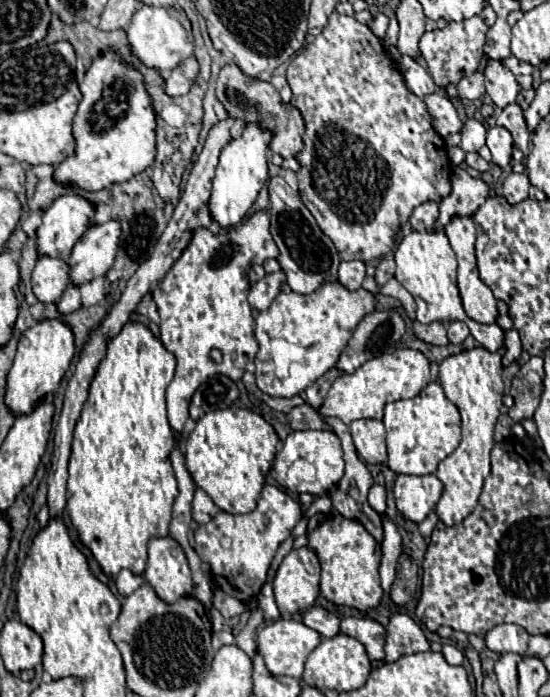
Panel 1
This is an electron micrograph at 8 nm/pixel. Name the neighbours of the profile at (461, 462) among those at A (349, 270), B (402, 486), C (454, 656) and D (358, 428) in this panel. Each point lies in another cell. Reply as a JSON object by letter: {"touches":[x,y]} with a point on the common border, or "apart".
{"A":"apart","B":{"touches":[442,489]},"C":"apart","D":"apart"}

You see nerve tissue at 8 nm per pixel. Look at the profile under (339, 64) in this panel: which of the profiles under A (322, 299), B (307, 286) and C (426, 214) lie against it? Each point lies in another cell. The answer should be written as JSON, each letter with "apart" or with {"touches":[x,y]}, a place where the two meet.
{"A":"apart","B":{"touches":[322,230]},"C":{"touches":[421,203]}}

